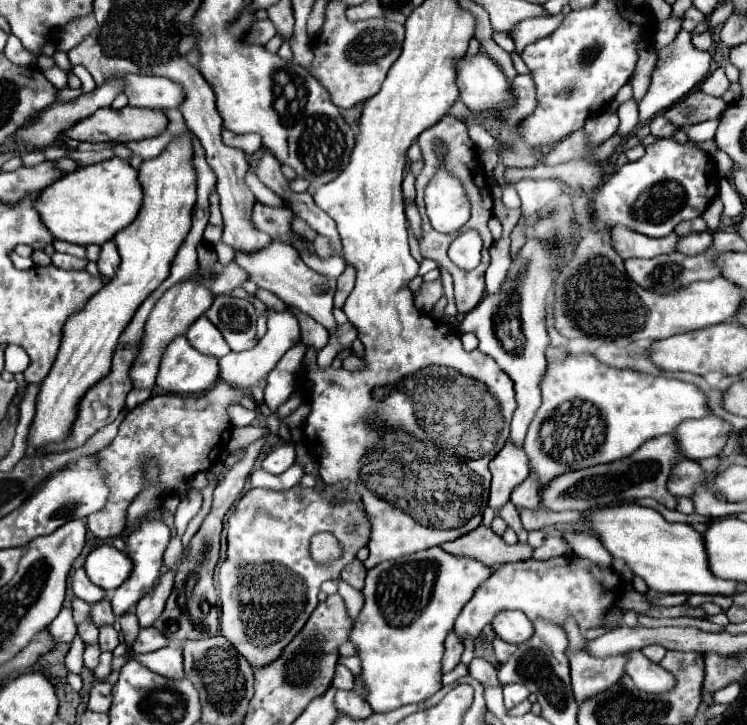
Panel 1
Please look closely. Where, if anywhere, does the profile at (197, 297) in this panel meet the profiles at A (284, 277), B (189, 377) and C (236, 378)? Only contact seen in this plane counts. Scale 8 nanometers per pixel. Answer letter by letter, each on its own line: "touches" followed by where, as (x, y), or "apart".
A: apart
B: touches (164, 353)
C: apart

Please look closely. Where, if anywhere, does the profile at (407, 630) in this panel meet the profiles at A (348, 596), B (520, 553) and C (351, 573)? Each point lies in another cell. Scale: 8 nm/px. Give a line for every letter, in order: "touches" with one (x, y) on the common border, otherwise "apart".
A: touches (362, 605)
B: touches (465, 556)
C: touches (364, 579)

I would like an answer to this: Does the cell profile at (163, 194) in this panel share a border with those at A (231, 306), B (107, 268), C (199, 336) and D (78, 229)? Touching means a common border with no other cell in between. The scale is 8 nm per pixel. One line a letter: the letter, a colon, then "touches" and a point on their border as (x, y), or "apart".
A: apart
B: touches (119, 260)
C: apart
D: touches (140, 207)

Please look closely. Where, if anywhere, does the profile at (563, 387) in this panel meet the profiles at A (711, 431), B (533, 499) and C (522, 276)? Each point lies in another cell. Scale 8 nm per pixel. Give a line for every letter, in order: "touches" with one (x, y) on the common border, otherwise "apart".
A: touches (690, 419)
B: touches (537, 479)
C: touches (538, 407)

